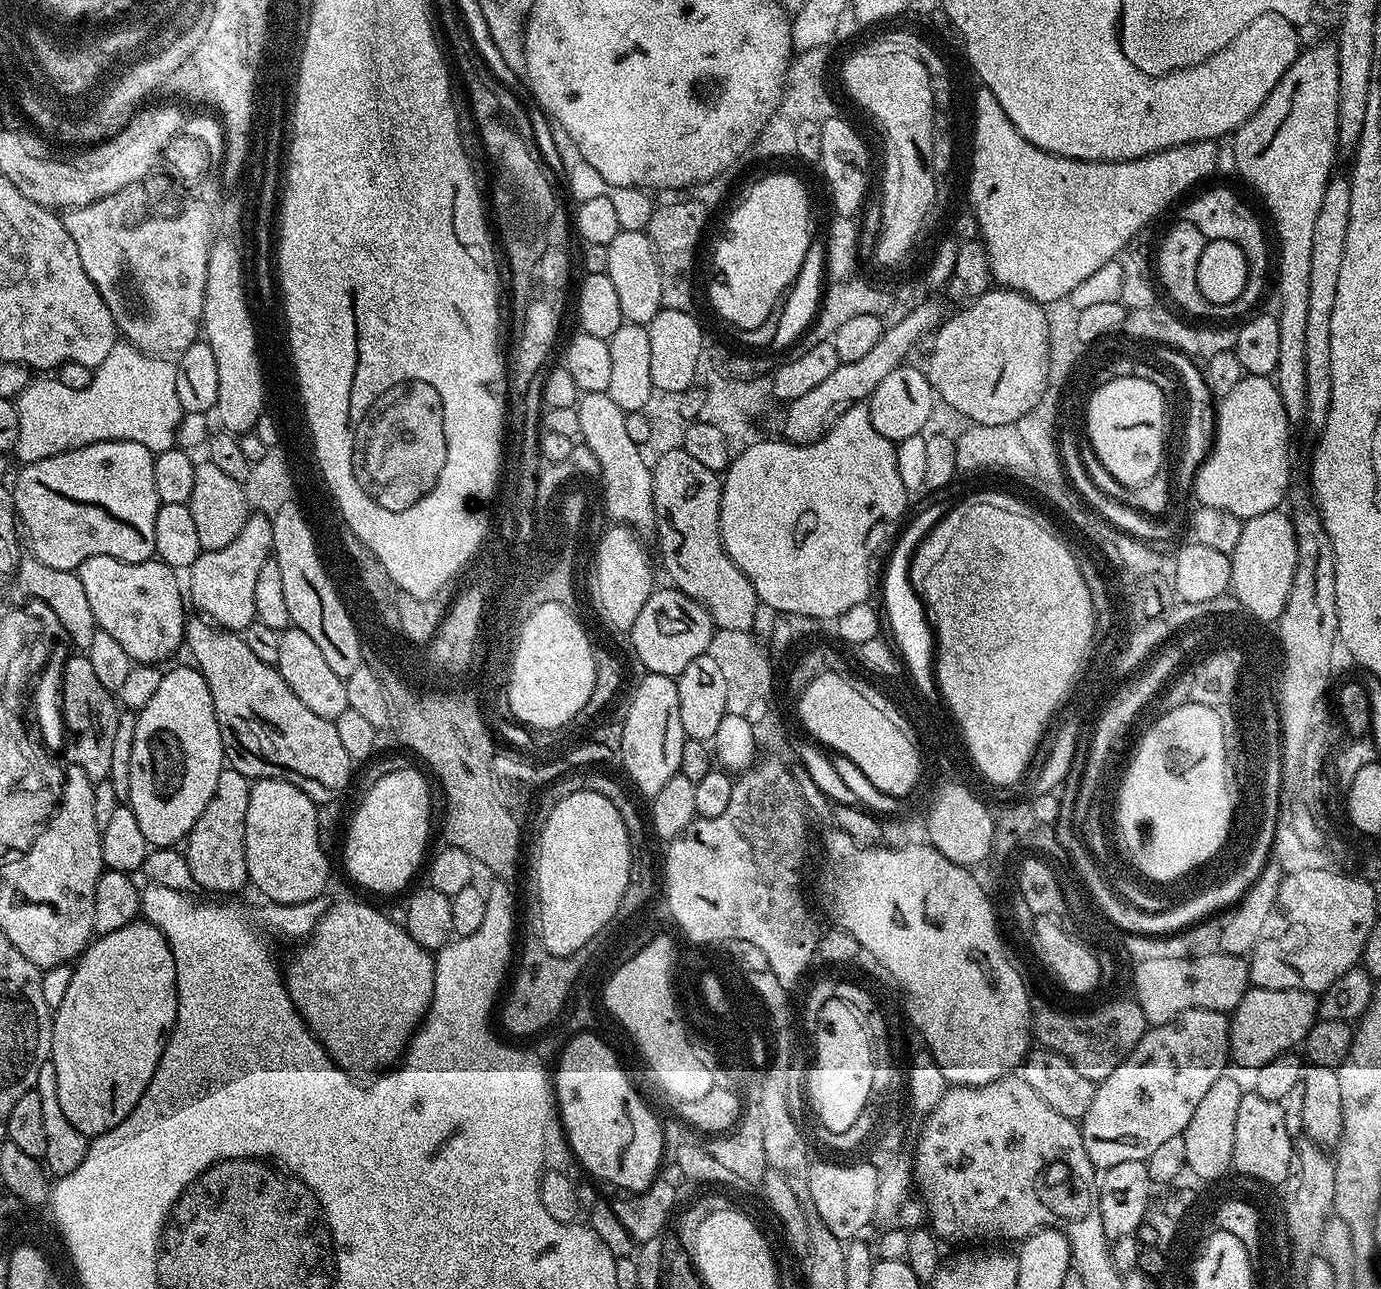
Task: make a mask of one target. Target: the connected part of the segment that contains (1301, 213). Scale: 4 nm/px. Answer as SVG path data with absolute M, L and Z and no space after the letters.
M1335 43L1305 47L1300 55L1270 90L1264 104L1241 128L1231 133L1232 160L1240 176L1264 199L1272 220L1276 223L1276 236L1280 239L1280 261L1275 261L1276 292L1280 295L1278 311L1278 366L1274 373L1276 389L1280 391L1282 406L1289 421L1304 420L1306 402L1306 316L1310 298L1310 250L1314 250L1314 222L1322 210L1326 186L1334 175L1338 145L1338 50Z

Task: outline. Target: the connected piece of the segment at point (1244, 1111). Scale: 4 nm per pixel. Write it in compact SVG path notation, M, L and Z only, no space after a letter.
M1255 1090L1245 1091L1242 1102L1238 1102L1238 1119L1234 1125L1234 1154L1232 1168L1252 1180L1261 1180L1264 1184L1280 1186L1291 1172L1291 1160L1294 1147L1294 1137L1286 1130L1286 1114L1281 1101L1262 1098Z

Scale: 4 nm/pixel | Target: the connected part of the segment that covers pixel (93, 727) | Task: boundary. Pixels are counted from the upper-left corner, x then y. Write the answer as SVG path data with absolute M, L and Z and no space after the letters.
M72 654L65 662L60 688L61 714L66 733L66 758L68 764L78 766L93 782L107 780L114 746L114 734L118 731L121 709L117 697L94 674L87 655Z

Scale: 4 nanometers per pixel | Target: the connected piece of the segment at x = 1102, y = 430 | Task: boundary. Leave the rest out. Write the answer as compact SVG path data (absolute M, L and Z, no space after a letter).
M1123 374L1092 392L1086 401L1087 410L1084 424L1101 466L1128 488L1150 483L1164 464L1164 427L1170 420L1162 390L1154 382Z

